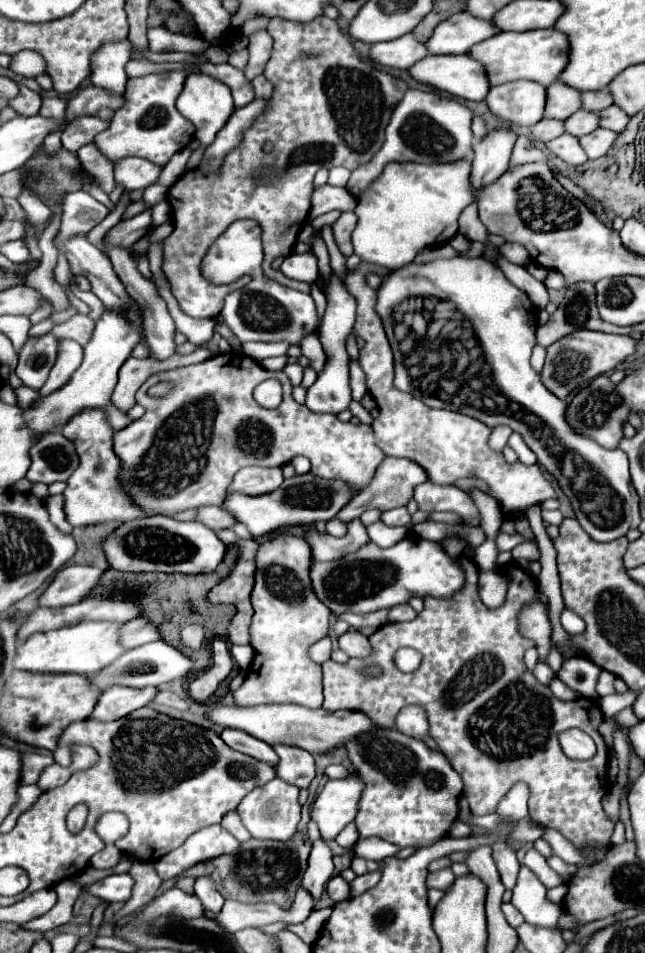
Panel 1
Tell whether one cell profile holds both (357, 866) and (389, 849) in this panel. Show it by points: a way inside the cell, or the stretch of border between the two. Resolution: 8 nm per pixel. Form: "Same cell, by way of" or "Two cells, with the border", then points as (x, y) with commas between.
Two cells, with the border (353, 855), (359, 856), (360, 858), (367, 858), (368, 860), (375, 860), (376, 862), (380, 862)

